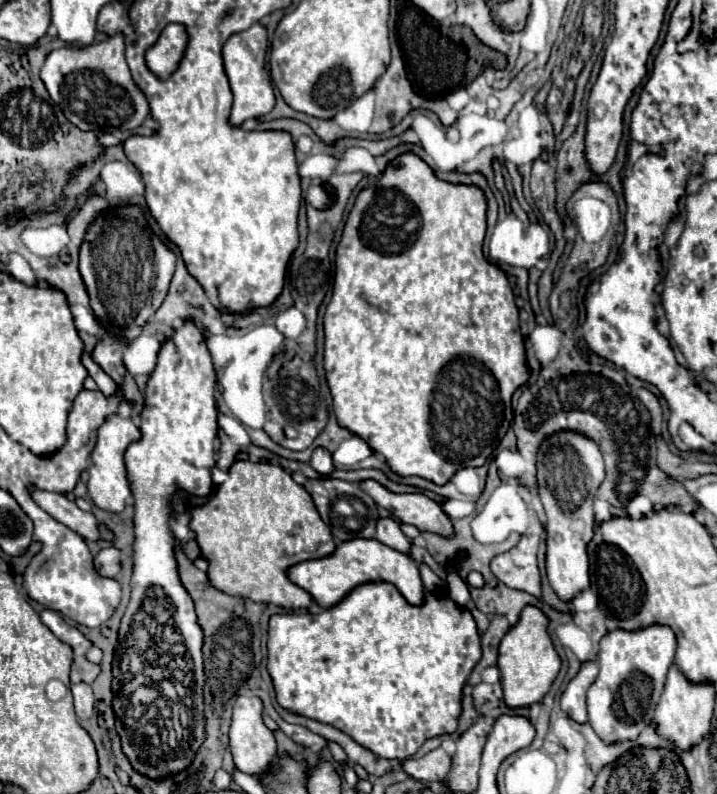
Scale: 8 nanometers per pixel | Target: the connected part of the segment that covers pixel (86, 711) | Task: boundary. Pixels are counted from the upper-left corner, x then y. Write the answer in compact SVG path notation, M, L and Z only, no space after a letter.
M77 683L71 685L71 693L75 699L75 713L79 719L87 719L93 715L93 705L95 705L95 697L91 691L91 685L87 683Z

